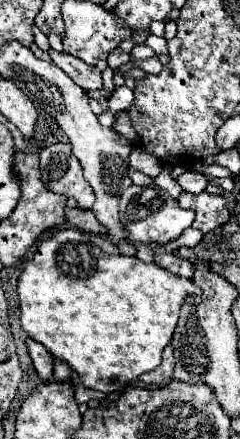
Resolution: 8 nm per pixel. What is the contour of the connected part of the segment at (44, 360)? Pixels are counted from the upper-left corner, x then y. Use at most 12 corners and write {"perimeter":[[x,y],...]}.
{"perimeter":[[27,340],[39,378],[53,378],[53,356],[35,340]]}

